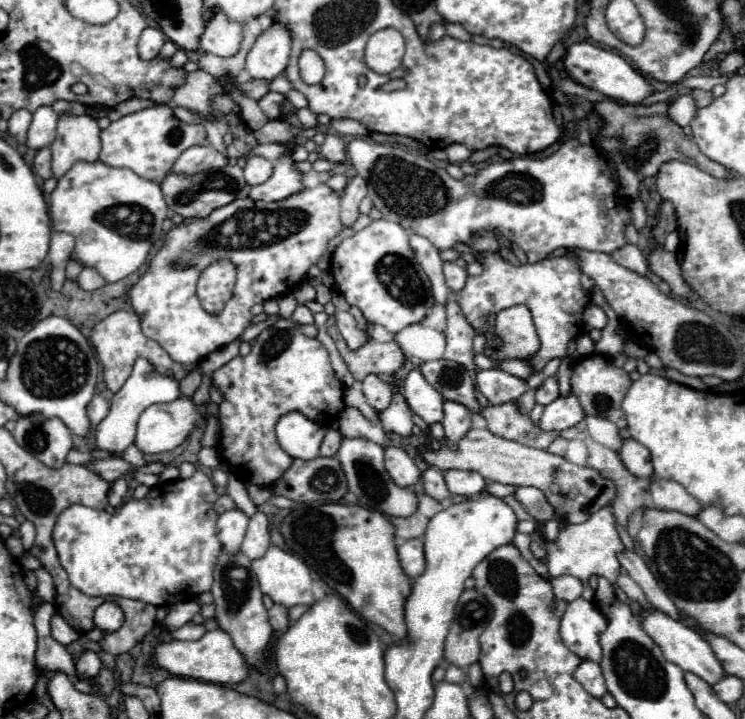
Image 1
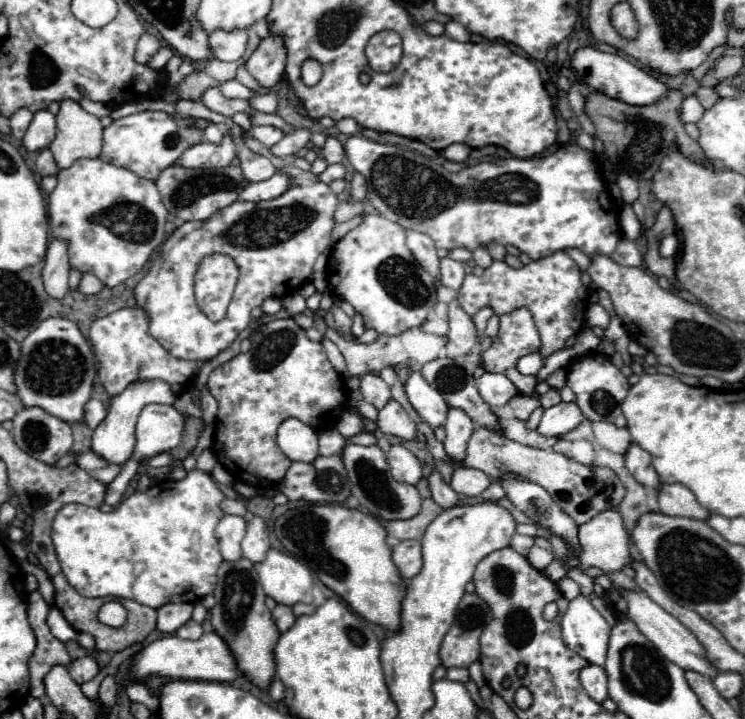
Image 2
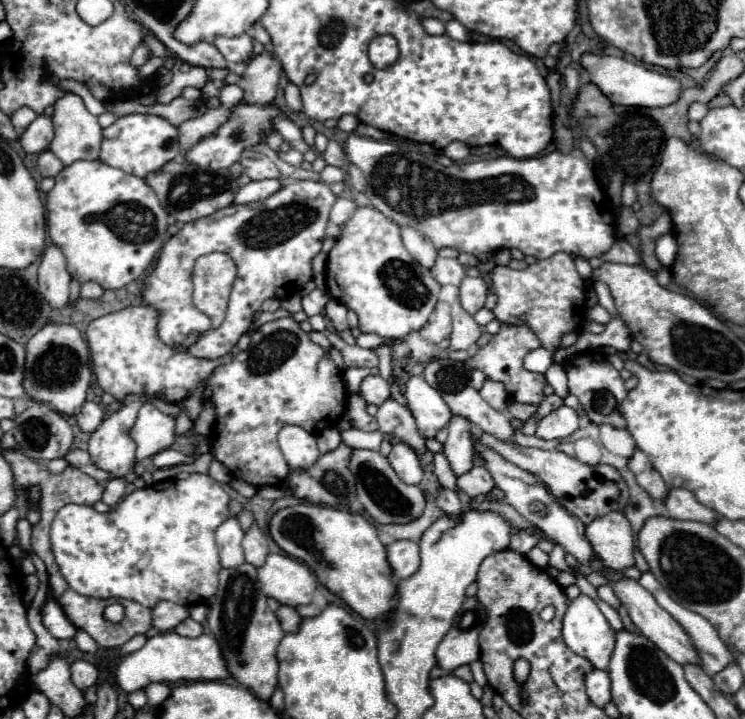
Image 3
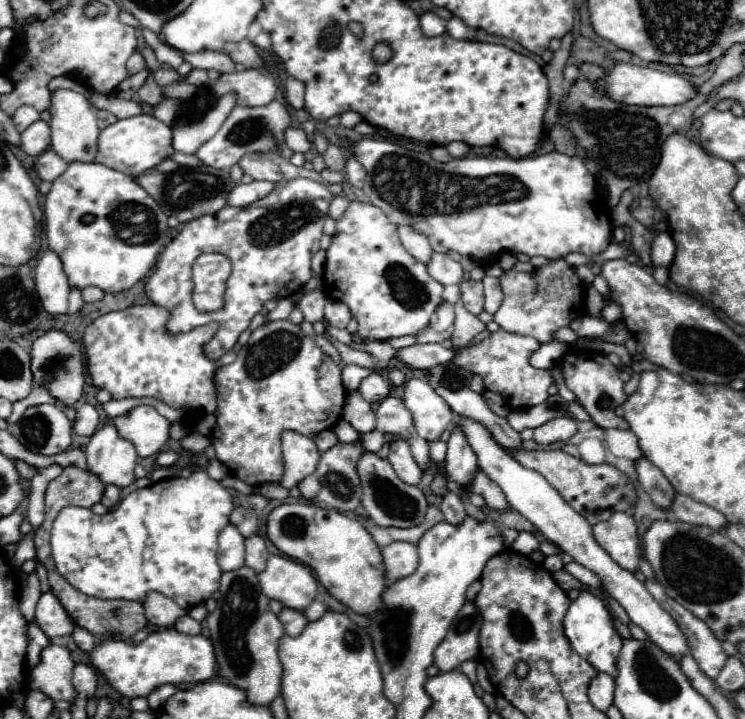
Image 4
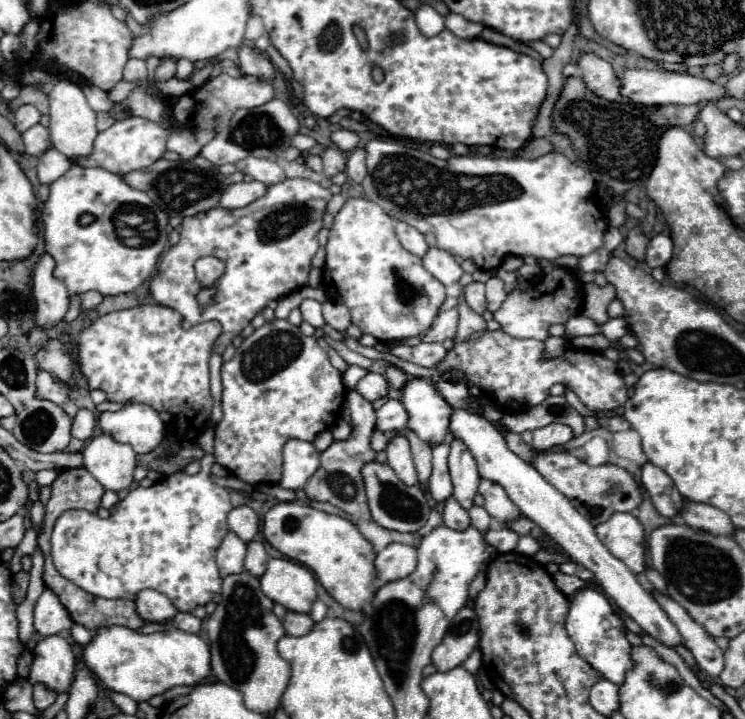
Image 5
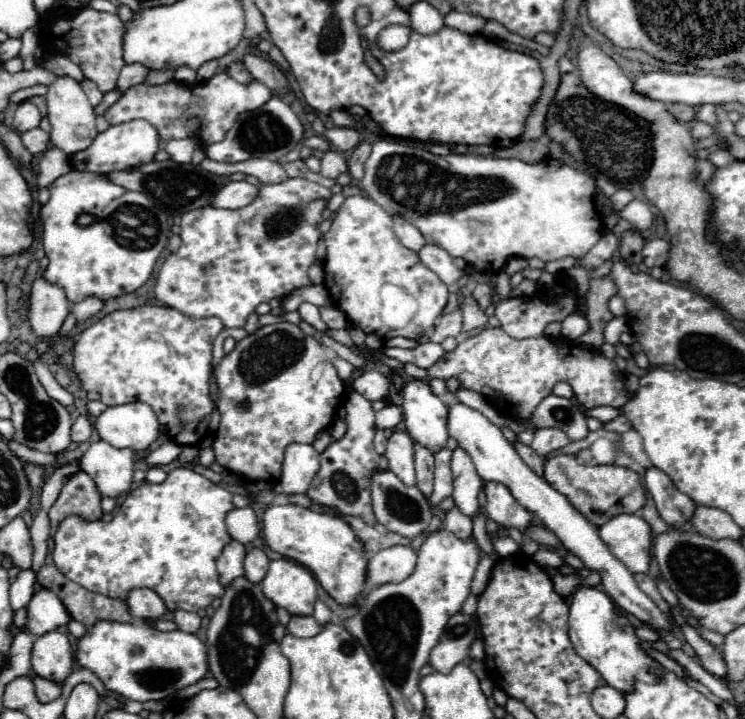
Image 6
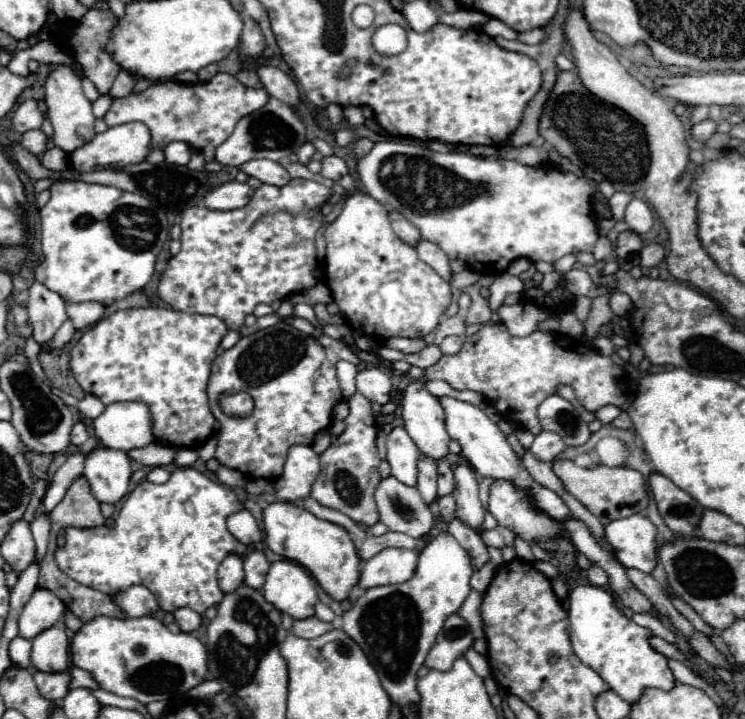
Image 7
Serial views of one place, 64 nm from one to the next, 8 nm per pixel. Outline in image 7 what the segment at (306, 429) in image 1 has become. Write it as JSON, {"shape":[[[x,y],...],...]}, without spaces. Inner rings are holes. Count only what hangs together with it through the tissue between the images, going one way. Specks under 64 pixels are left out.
{"shape":[[[296,444],[288,450],[288,458],[284,464],[282,480],[276,480],[276,496],[280,500],[296,502],[310,494],[310,488],[320,472],[318,454],[312,446]]]}

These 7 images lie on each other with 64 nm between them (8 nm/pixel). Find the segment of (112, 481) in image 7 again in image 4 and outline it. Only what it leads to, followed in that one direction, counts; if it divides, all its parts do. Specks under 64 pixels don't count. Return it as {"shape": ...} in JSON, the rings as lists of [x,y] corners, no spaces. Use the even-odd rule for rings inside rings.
{"shape":[[[104,424],[90,436],[90,442],[86,446],[86,458],[90,470],[106,484],[116,484],[124,488],[136,480],[136,448],[132,442],[124,440],[112,424]]]}

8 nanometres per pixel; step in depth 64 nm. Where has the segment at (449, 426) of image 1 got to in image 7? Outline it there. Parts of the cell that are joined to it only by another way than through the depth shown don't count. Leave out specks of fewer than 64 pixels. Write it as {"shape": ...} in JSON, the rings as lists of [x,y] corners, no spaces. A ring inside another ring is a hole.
{"shape":[[[458,462],[454,468],[456,490],[452,492],[456,500],[456,516],[462,518],[470,528],[478,528],[484,522],[486,510],[478,498],[478,478],[468,462]]]}

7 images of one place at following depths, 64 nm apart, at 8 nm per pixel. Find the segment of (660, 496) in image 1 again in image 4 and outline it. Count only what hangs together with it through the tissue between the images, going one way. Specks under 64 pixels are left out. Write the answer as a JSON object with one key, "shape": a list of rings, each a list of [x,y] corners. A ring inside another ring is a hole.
{"shape":[[[676,494],[670,512],[674,514],[676,520],[696,524],[696,526],[708,526],[712,530],[722,530],[728,520],[714,508],[692,500],[688,494]]]}

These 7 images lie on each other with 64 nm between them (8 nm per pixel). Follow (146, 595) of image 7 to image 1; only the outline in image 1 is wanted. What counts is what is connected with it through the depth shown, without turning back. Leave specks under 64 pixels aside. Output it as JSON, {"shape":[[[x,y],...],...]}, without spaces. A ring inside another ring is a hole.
{"shape":[[[196,600],[172,604],[170,612],[168,612],[168,616],[166,616],[166,620],[164,620],[162,626],[166,630],[176,630],[176,628],[184,626],[186,622],[190,622],[194,614],[202,614],[204,620],[210,620],[216,614],[216,606],[214,604],[198,604]]]}

